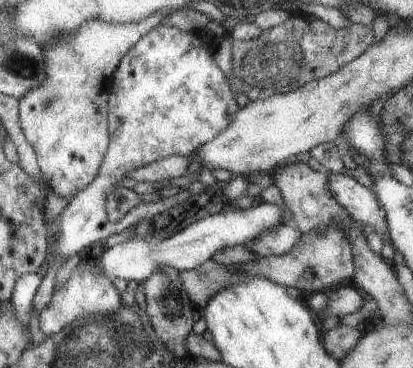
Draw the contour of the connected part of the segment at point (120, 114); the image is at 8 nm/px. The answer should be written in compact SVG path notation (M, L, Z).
M171 24L155 26L120 59L111 79L107 108L111 137L107 153L96 177L59 214L55 251L61 259L183 202L190 193L181 187L175 195L156 202L141 201L116 222L109 221L105 207L109 193L130 172L170 155L190 158L205 142L229 126L238 113L231 87L211 59L209 43Z

